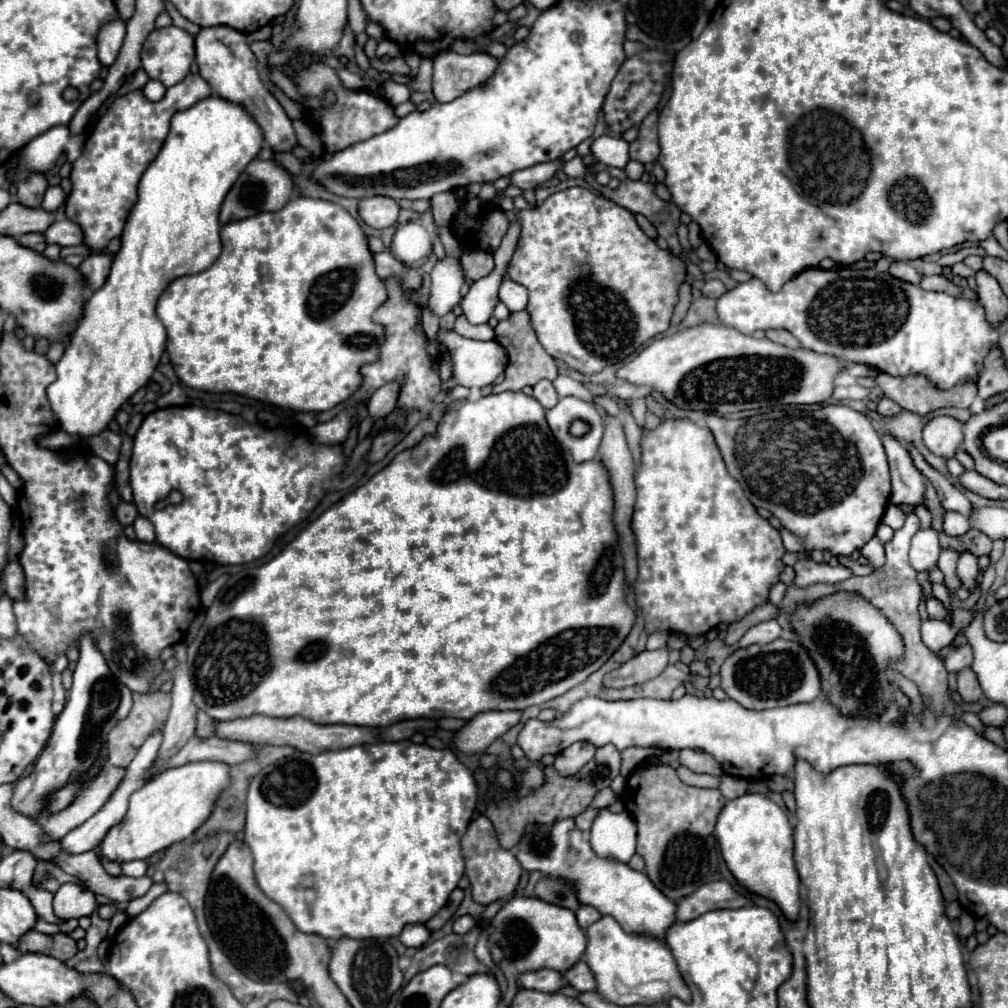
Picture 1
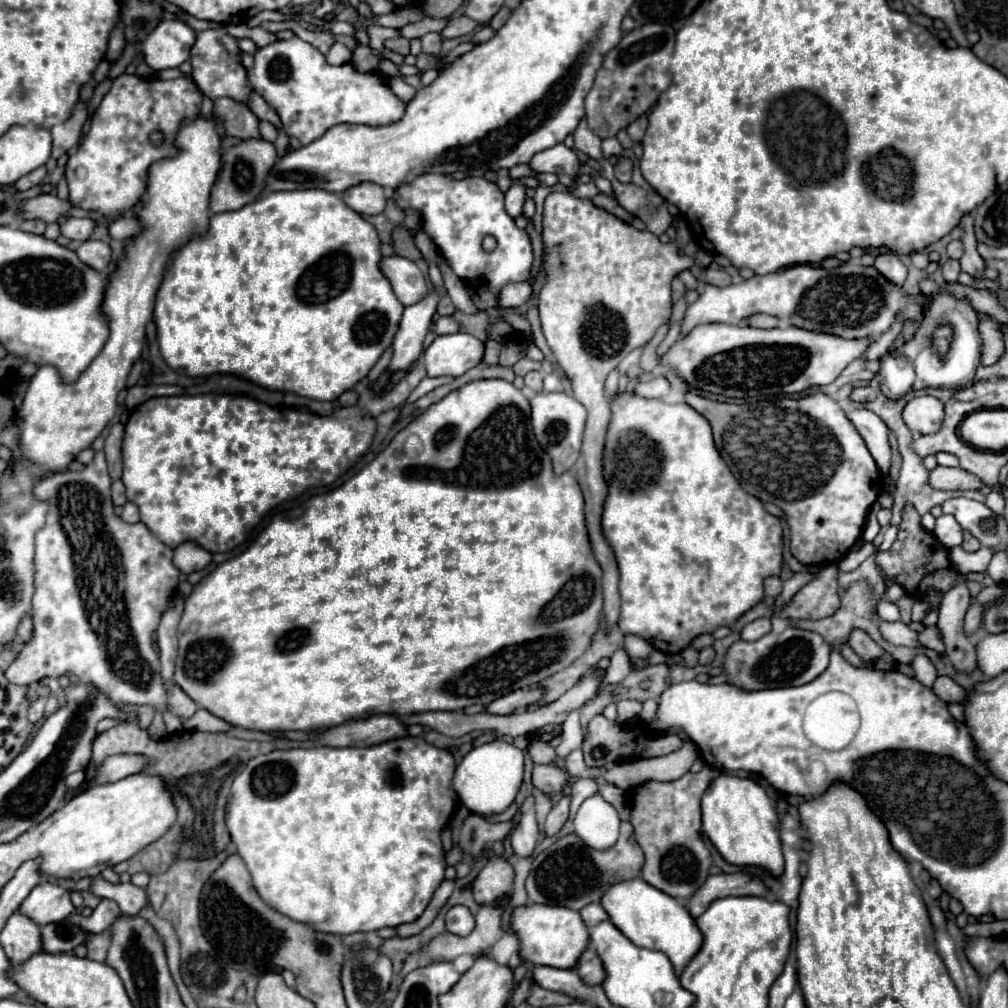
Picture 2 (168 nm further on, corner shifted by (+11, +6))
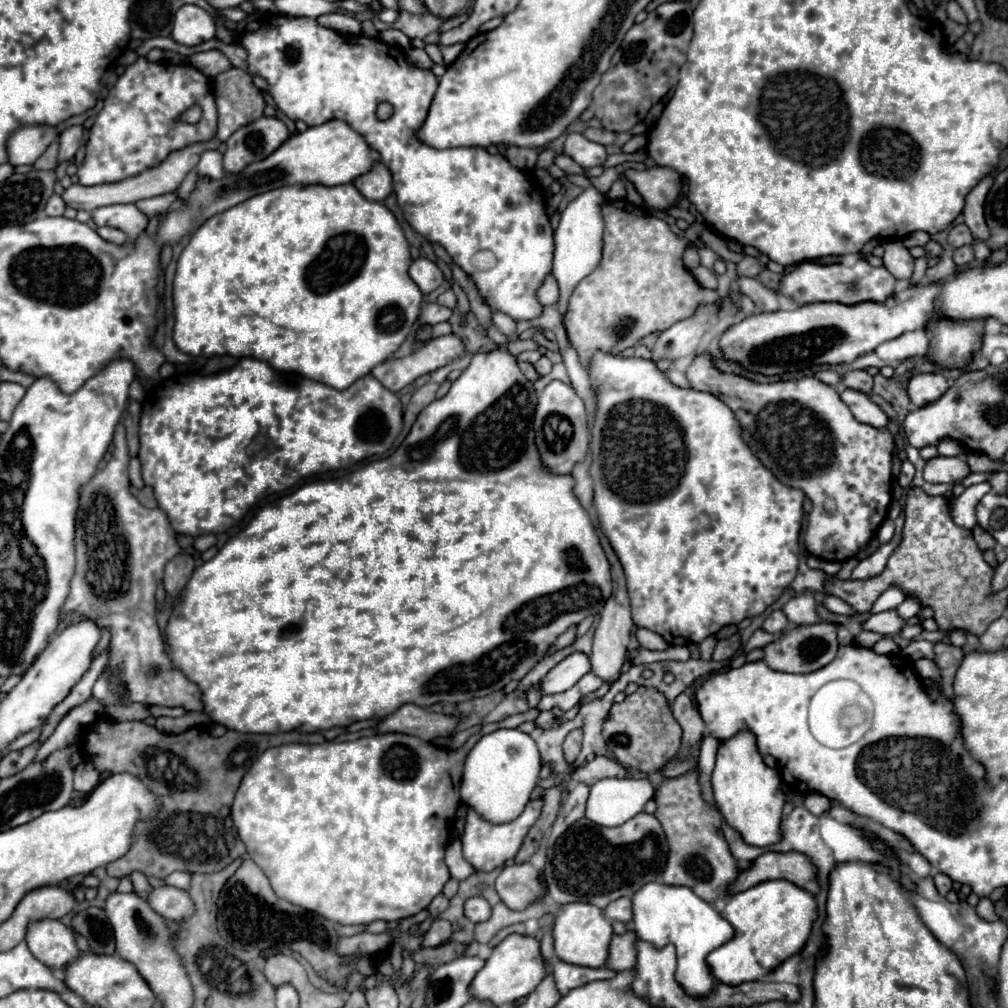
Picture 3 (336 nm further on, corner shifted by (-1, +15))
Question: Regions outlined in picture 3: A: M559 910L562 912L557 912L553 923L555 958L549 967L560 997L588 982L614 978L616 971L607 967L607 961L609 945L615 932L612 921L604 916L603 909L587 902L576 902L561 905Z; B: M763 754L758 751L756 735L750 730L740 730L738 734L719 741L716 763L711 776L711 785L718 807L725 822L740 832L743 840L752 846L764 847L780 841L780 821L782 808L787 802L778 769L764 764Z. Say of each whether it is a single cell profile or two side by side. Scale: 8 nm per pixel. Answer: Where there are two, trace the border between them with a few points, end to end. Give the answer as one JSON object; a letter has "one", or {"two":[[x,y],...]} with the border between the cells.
{"A":{"two":[[555,957],[575,965],[606,967]]},"B":"one"}

